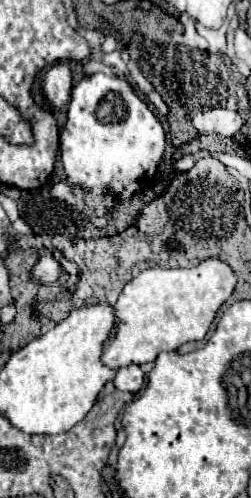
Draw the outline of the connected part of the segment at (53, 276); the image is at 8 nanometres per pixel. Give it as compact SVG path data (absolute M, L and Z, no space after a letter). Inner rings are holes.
M42 255L36 269L34 269L34 277L40 279L42 283L48 281L56 281L60 277L60 263L54 259L54 255Z

